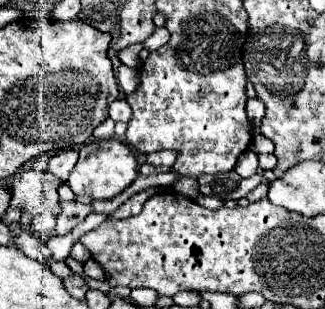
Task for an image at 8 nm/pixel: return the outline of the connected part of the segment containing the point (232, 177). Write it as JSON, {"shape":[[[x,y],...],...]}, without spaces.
{"shape":[[[231,170],[227,174],[215,174],[215,176],[203,174],[197,180],[201,186],[201,194],[217,196],[225,202],[225,200],[239,200],[239,198],[247,196],[265,178],[259,174],[255,174],[251,178],[241,178],[235,170]]]}

